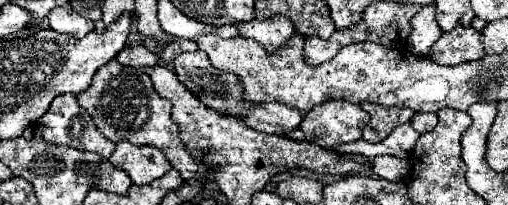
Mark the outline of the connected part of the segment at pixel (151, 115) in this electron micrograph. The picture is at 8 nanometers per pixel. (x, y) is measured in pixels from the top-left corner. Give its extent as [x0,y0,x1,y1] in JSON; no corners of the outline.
[76,58,198,182]

